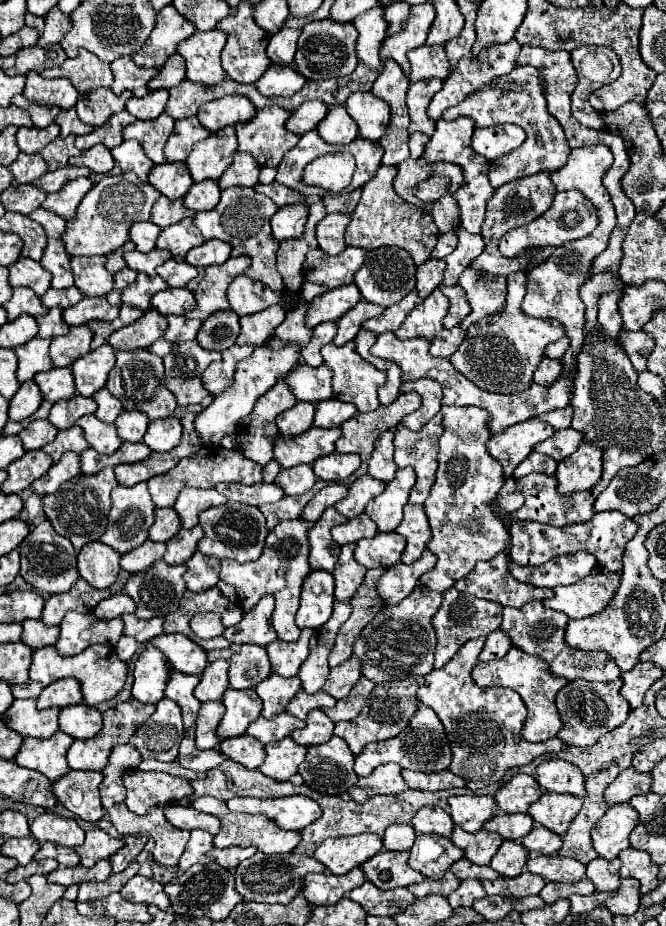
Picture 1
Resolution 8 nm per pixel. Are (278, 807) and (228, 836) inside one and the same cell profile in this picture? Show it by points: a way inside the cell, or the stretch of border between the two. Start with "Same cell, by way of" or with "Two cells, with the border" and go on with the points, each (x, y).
Two cells, with the border (227, 802), (230, 811), (241, 814), (267, 815), (268, 819), (278, 824), (278, 827), (300, 832)

